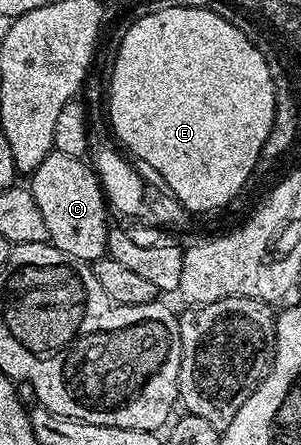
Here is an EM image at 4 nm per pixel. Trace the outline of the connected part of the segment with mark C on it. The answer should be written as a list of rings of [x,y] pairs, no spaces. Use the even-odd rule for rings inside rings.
[[[51,152],[30,175],[30,189],[46,222],[48,242],[71,258],[89,264],[105,257],[108,248],[109,211],[97,173],[87,161]]]

